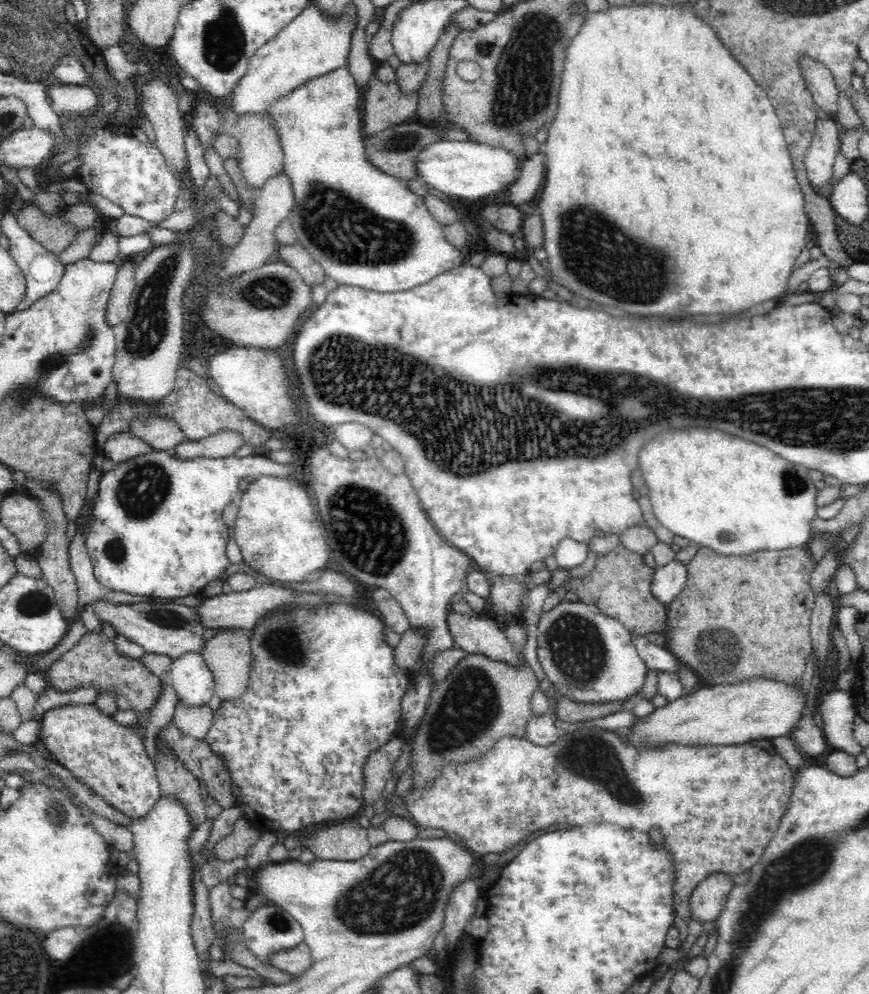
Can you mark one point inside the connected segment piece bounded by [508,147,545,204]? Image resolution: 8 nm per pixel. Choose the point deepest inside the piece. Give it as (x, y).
(524, 189)

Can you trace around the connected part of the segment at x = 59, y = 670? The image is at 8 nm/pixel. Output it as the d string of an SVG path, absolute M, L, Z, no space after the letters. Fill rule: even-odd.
M86 631L86 634L70 649L55 660L46 670L49 686L68 692L82 686L93 686L97 694L113 690L117 710L137 710L144 714L158 699L163 678L157 677L138 659L122 657L116 651L114 641L104 633Z

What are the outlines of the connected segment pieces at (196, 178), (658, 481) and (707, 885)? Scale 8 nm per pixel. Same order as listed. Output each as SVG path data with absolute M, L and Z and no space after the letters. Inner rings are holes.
M193 127L185 131L185 149L187 156L187 173L189 174L193 186L203 189L208 182L211 172L207 167L205 155L200 140L198 140L197 131Z
M685 429L678 431L664 432L660 436L656 436L650 444L646 444L644 448L640 448L638 452L638 468L645 479L645 484L649 489L649 499L653 512L658 522L672 532L675 537L686 538L690 542L699 544L700 547L705 546L710 550L716 550L718 554L724 555L740 555L750 554L756 550L786 550L787 547L800 546L801 548L809 548L808 544L816 537L816 533L812 530L810 522L816 518L816 486L814 480L808 470L804 466L798 466L794 462L790 462L785 458L774 456L774 452L770 452L768 448L759 444L750 444L742 438L736 436L728 436L724 432L718 430L694 430Z
M715 871L708 878L704 878L691 894L691 920L708 922L717 919L726 908L726 899L733 888L732 874Z

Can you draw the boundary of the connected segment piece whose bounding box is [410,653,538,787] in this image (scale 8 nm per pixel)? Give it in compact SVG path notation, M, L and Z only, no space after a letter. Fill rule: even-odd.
M467 653L464 660L460 660L442 682L434 684L430 693L425 715L410 743L414 771L412 782L418 782L418 787L426 786L426 778L434 778L434 770L438 770L438 766L446 766L446 762L466 762L466 758L478 758L478 754L482 754L482 750L486 750L494 738L502 738L502 734L518 734L518 738L525 738L526 720L532 714L531 698L536 690L538 679L523 655L520 662L511 666L508 662L489 658L486 654Z

